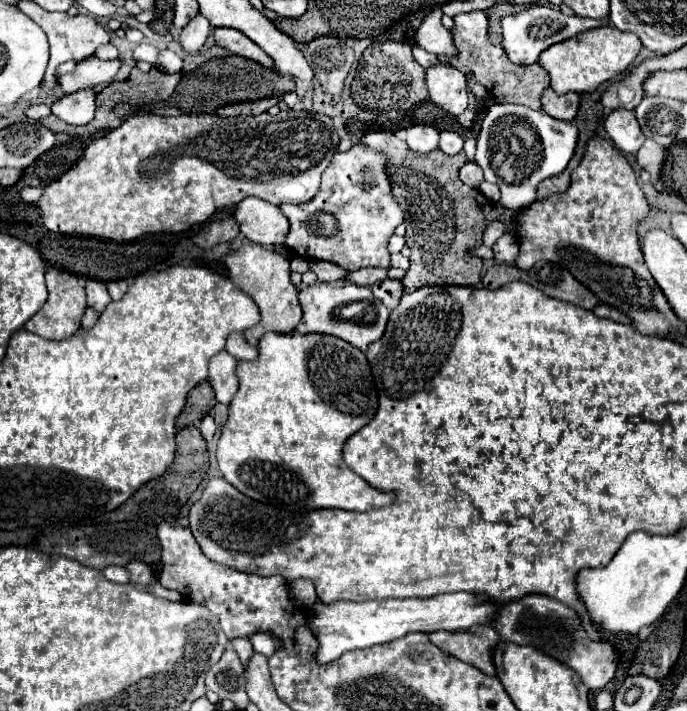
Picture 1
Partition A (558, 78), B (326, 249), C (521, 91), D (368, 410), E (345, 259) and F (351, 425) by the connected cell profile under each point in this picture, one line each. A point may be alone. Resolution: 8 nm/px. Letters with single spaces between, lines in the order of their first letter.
A
B E
C
D F

